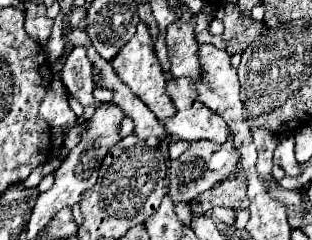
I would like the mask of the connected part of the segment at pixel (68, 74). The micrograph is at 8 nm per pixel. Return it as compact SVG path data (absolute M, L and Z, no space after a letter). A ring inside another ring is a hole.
M75 47L71 51L71 55L67 57L67 63L61 71L61 77L63 77L63 83L67 87L67 91L71 95L75 95L81 105L95 105L99 107L99 103L93 99L93 79L91 79L91 73L93 73L93 65L89 63L87 55L85 55L85 49L83 47Z

